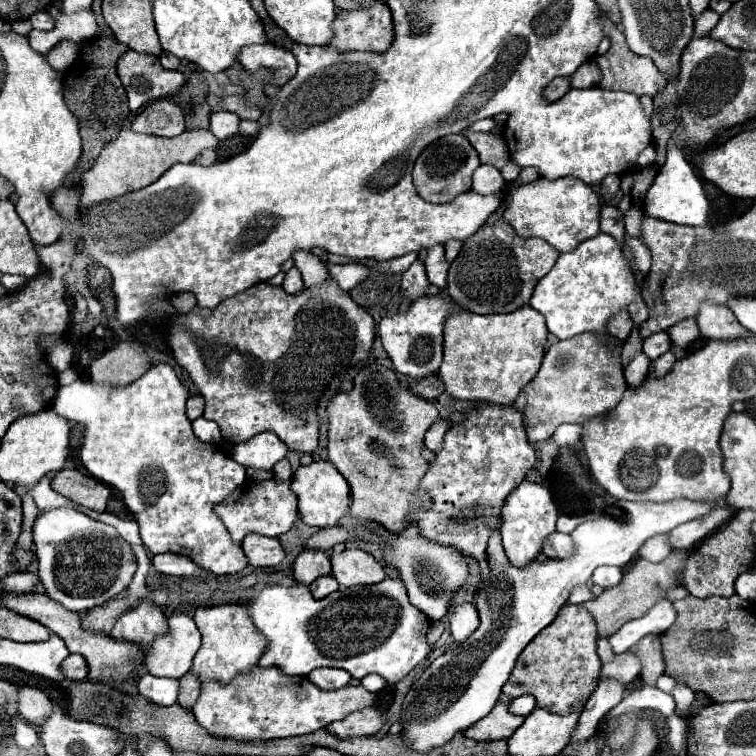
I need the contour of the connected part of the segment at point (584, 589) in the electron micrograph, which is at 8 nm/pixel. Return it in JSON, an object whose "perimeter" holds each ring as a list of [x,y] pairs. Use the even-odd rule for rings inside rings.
{"perimeter":[[[583,583],[581,587],[575,587],[575,589],[573,589],[573,595],[569,597],[569,601],[571,601],[571,603],[585,603],[585,601],[589,601],[591,597],[595,597],[595,595],[591,593],[591,587],[593,587],[591,583]]]}

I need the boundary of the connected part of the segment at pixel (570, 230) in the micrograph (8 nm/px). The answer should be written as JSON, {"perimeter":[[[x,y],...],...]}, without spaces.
{"perimeter":[[[535,179],[533,183],[521,183],[503,189],[503,215],[519,237],[541,237],[559,253],[569,253],[581,241],[599,233],[599,195],[593,187],[585,187],[581,179]]]}

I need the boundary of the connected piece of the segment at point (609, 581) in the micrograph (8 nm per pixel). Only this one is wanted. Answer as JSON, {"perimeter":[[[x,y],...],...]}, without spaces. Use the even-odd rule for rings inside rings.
{"perimeter":[[[597,567],[597,571],[593,571],[591,581],[595,585],[601,585],[607,589],[607,587],[617,585],[621,581],[621,577],[623,577],[623,573],[619,567]]]}

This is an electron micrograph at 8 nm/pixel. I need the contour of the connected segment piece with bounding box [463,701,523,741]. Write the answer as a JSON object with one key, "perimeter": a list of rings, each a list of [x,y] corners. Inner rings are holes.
{"perimeter":[[[499,701],[493,711],[469,727],[463,735],[473,741],[497,741],[509,739],[523,725],[523,717],[509,715],[509,703]]]}

